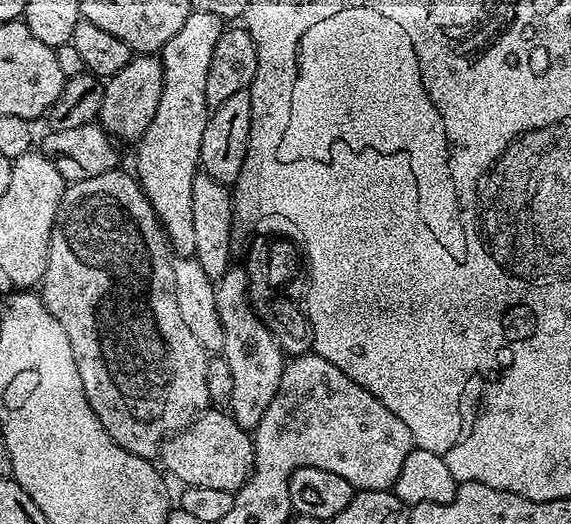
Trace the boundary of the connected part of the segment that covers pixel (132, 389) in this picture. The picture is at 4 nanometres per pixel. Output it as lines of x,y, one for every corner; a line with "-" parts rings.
123,168
105,172
101,176
93,176
93,180
81,180
70,183
63,191
63,199
57,208
57,216
51,233
49,244
49,260
45,268
45,276
41,283
41,297
49,308
53,320
65,328
65,336
69,336
69,348
73,348
73,360
77,360
77,373
81,375
81,388
85,388
85,396
89,400
89,408
101,420
105,432
113,436
121,448
133,452
133,456
141,456
152,460
160,457
163,443
171,435
183,430
199,417
204,410
212,405
209,388
205,385
205,368
207,367
208,351
197,344
193,332
181,320
181,312
177,309
177,288
173,280
173,251
167,244
167,235
163,233
157,216
139,187
138,177
134,173
126,174

